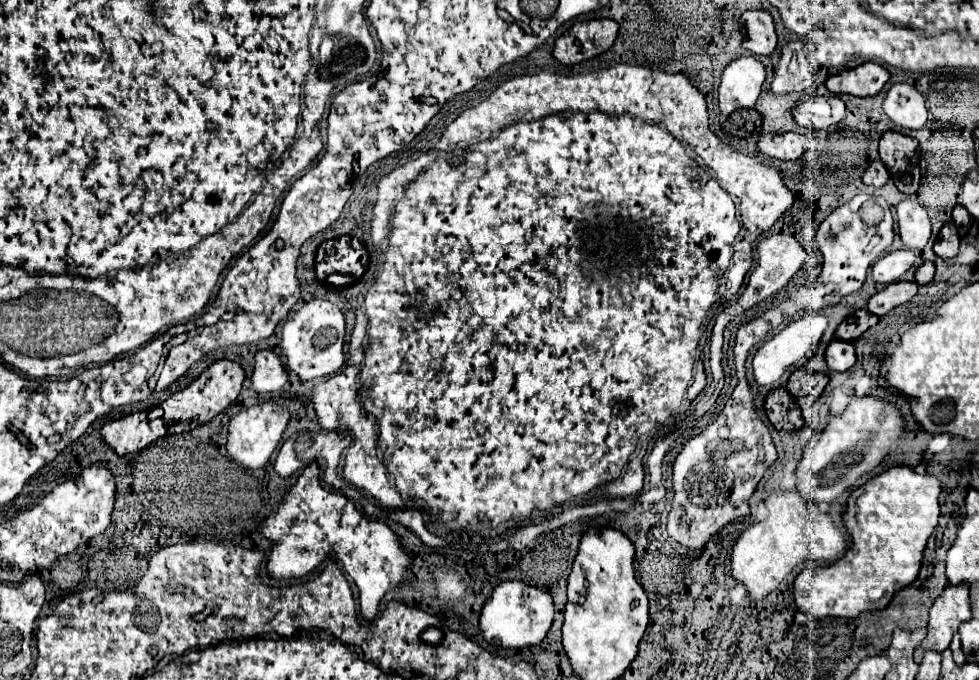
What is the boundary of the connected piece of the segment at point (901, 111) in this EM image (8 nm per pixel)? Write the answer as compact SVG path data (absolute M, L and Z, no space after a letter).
M893 84L885 96L883 110L901 128L919 130L927 122L925 100L911 84Z

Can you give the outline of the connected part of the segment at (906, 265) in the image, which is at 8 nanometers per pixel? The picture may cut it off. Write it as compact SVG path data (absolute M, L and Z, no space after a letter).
M895 250L883 256L881 260L877 260L871 274L877 284L887 286L901 280L901 276L913 266L913 262L915 262L915 254L911 250Z

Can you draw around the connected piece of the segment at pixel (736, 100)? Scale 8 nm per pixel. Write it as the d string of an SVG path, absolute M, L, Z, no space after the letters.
M741 56L725 70L719 84L719 108L723 116L739 108L753 108L765 82L765 66L755 56Z

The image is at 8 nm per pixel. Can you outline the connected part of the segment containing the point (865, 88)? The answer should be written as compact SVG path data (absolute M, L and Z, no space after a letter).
M865 62L851 70L841 70L831 76L825 86L833 94L853 94L853 96L875 96L887 84L889 72L875 62Z

